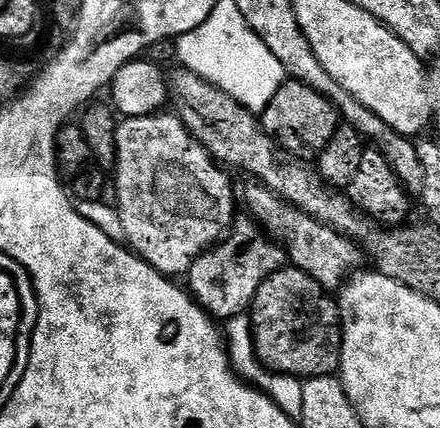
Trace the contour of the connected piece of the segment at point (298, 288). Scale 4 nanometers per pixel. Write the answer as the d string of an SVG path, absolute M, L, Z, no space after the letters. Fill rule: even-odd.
M282 267L262 287L252 300L250 310L252 338L256 356L265 370L299 379L331 377L340 368L340 352L344 342L344 327L340 324L340 307L337 298L318 282L295 267Z

